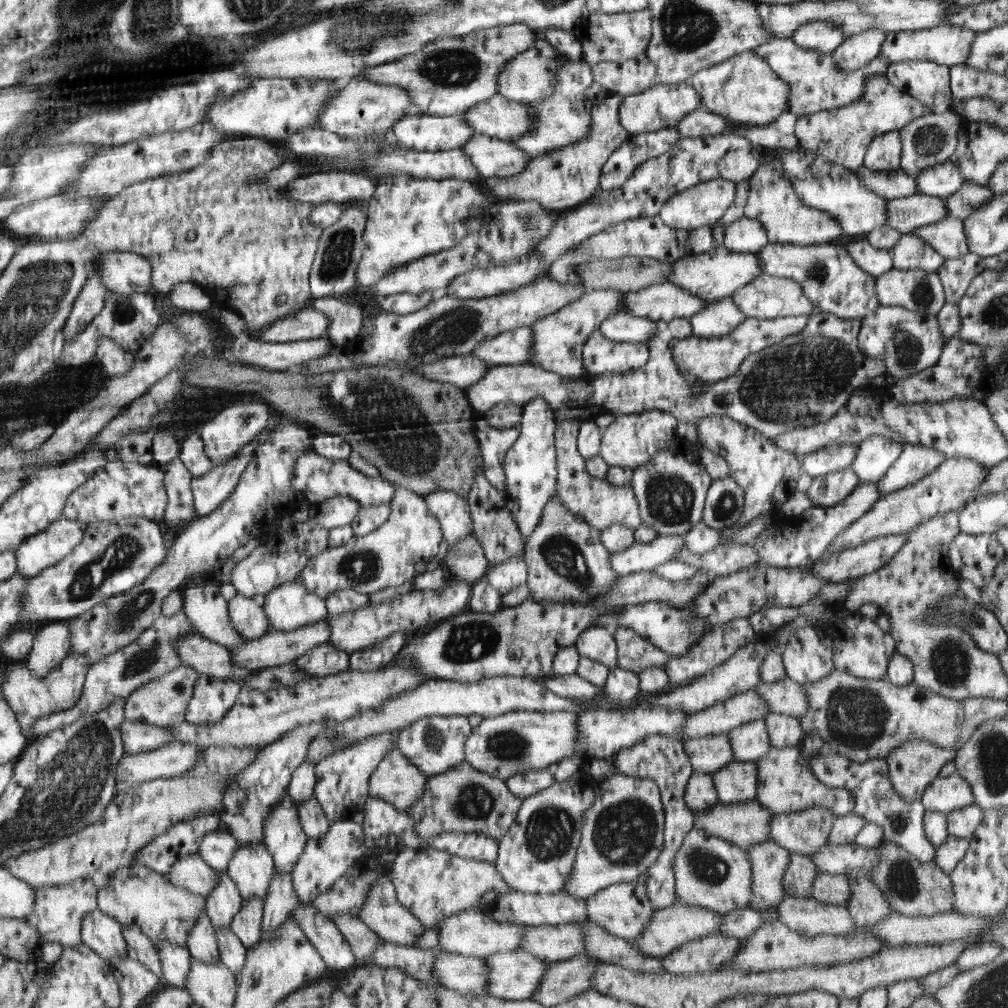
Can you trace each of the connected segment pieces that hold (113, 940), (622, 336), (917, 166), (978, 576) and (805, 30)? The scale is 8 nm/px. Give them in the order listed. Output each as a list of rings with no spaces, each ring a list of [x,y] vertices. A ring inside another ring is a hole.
[[[96,908],[86,913],[83,920],[83,943],[100,957],[110,960],[131,953],[122,934],[122,925],[112,915]]]
[[[619,312],[608,316],[599,326],[604,337],[616,342],[646,343],[656,334],[656,320]]]
[[[942,109],[928,116],[914,118],[912,122],[903,126],[899,130],[902,142],[900,169],[918,178],[924,169],[948,161],[957,147],[959,130],[963,123],[963,119],[950,109]]]
[[[958,533],[950,542],[948,558],[963,579],[974,583],[983,592],[996,565],[1007,555],[997,534]]]
[[[810,20],[793,34],[793,40],[800,48],[822,55],[832,54],[844,38],[844,32],[830,20]]]

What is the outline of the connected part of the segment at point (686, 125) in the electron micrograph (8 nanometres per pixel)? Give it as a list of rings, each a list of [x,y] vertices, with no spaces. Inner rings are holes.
[[[696,109],[694,112],[687,114],[675,126],[681,138],[703,137],[706,135],[720,135],[726,132],[730,122],[724,116],[714,114],[712,111]]]

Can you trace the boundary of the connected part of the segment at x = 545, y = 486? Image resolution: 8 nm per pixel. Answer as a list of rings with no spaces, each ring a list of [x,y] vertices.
[[[540,397],[529,402],[525,412],[522,415],[519,437],[504,457],[506,507],[510,509],[524,543],[538,525],[544,505],[556,493],[557,482],[554,411],[550,408],[550,403]]]

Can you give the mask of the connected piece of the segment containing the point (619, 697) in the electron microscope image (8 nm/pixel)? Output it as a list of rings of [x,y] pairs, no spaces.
[[[617,666],[610,670],[610,676],[603,686],[604,698],[608,697],[613,706],[632,704],[640,693],[640,677],[632,671],[625,671]]]

